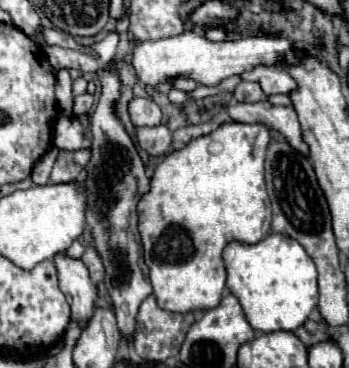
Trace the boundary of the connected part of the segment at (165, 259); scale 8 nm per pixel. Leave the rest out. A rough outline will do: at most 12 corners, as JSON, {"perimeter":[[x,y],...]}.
{"perimeter":[[265,124],[167,154],[139,200],[163,310],[211,310],[269,234]]}

